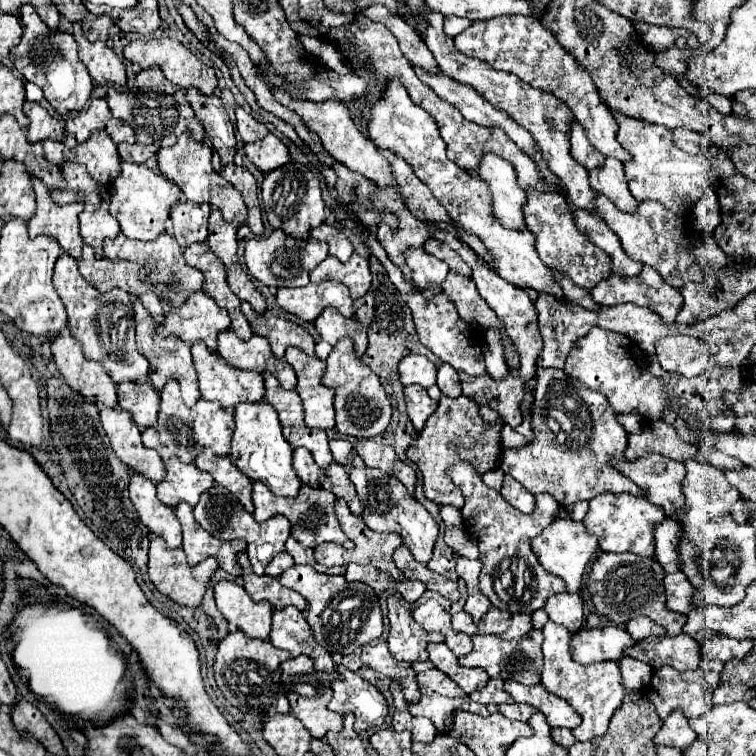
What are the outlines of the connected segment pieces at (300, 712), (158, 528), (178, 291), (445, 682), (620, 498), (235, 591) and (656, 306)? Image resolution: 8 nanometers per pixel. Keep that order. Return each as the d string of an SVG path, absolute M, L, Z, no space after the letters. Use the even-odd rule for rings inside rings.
M297 656L297 658L289 658L287 662L283 662L281 664L281 680L283 680L285 696L291 704L295 718L299 718L303 722L303 726L311 732L311 736L325 738L325 732L329 732L329 730L337 732L339 728L343 728L343 716L337 712L331 712L327 708L327 704L333 696L331 686L329 686L329 674L317 672L313 668L313 660L309 656Z
M133 472L129 498L139 512L139 520L149 528L149 532L161 534L171 548L181 546L181 526L175 516L175 508L163 504L155 496L155 484L147 476Z
M161 232L159 238L151 240L151 242L129 240L127 236L119 234L113 240L105 240L103 248L105 248L105 256L109 260L135 260L135 262L143 264L149 270L149 280L155 288L155 294L159 294L161 302L165 302L167 306L169 304L171 306L183 304L183 300L187 298L187 292L201 290L201 286L203 286L203 274L185 262L181 246L177 244L177 240L169 232ZM169 284L181 284L181 286L169 286Z
M431 668L423 674L417 674L421 700L417 704L409 704L409 712L413 716L429 718L437 732L449 732L453 712L461 710L465 700L471 700L447 674L437 668Z
M603 494L589 500L589 512L583 520L587 532L599 538L599 546L605 552L635 552L641 556L653 556L653 526L665 518L665 510L651 504L645 496L633 494Z
M231 580L215 584L215 600L227 622L243 630L249 638L269 638L273 606L269 602L255 602L243 586Z
M643 268L639 272L639 276L635 276L631 282L627 282L627 278L623 276L609 276L607 280L599 282L593 290L593 300L597 304L603 304L603 306L613 306L613 304L619 304L619 302L633 302L637 306L647 306L651 308L653 312L657 312L659 316L663 316L663 320L667 320L669 324L675 322L675 316L679 312L679 308L683 306L683 296L679 290L675 290L673 286L669 286L661 276L659 272L655 272L653 268Z

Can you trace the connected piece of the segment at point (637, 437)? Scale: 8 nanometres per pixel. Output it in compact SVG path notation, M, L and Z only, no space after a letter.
M665 420L657 422L643 422L641 432L629 434L629 444L625 450L627 460L635 460L639 456L649 456L651 452L659 452L667 458L685 462L685 460L697 460L707 462L707 458L699 452L699 448L691 442L685 442L677 430L667 424Z

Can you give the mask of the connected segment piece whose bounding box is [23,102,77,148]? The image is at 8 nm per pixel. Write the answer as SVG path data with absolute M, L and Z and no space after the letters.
M25 102L23 106L27 118L31 120L27 128L27 140L37 142L37 140L61 140L65 146L73 148L77 144L75 136L65 130L65 124L51 116L41 104L37 102Z

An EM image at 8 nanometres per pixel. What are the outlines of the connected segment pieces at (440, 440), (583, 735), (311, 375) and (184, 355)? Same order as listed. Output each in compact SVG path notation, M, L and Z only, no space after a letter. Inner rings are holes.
M441 396L437 410L427 420L423 432L419 432L415 446L407 448L407 458L411 462L415 462L423 474L425 496L437 504L449 504L449 506L461 508L465 504L465 498L463 498L461 490L451 482L445 468L449 464L453 464L455 460L463 460L463 458L467 458L477 468L479 474L497 468L499 452L501 452L499 432L501 432L501 424L497 424L497 426L483 424L483 420L479 416L479 406L473 400L469 400L467 396L459 396L459 398ZM451 440L455 440L455 446L449 446Z
M547 622L543 626L543 656L545 656L545 664L541 670L541 684L555 696L563 698L569 702L569 706L581 714L583 722L581 726L573 728L573 736L581 742L589 742L595 736L603 736L607 732L609 720L613 716L613 712L623 704L623 698L627 694L627 688L621 682L621 670L617 662L599 662L599 664L579 664L573 660L571 654L571 638L573 632L569 632L567 628L555 624L555 622Z
M291 346L285 352L285 360L297 372L297 392L303 400L305 424L309 428L329 430L335 426L333 392L321 384L325 362L317 356L307 356L303 350Z
M139 298L133 300L133 318L135 318L135 328L137 328L137 334L135 334L135 340L137 340L137 350L139 354L143 354L151 368L149 368L149 380L153 382L153 386L157 390L163 388L165 380L169 378L175 378L179 384L181 384L181 394L183 394L183 400L187 406L195 404L195 400L199 400L199 388L197 388L197 372L195 372L195 366L193 366L193 356L191 356L191 350L189 350L189 344L183 342L179 336L159 336L155 332L157 324L155 320L151 318L151 314L143 308L143 304L139 302Z

